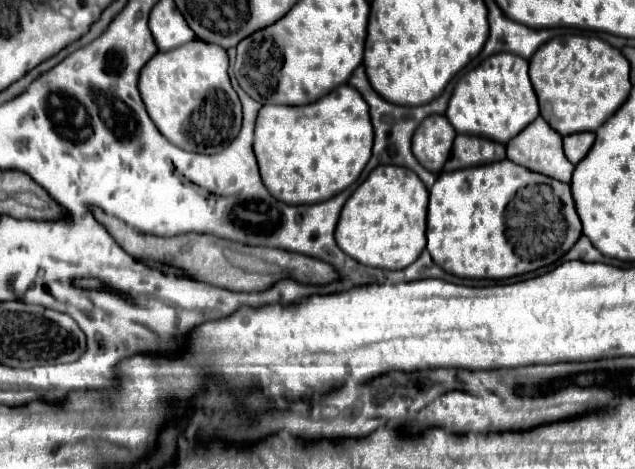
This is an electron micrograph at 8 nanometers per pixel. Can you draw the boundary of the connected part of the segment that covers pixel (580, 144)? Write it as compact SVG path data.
M581 132L581 134L571 134L563 138L563 146L565 146L565 156L571 164L579 164L587 152L591 150L595 142L595 134L593 132Z

